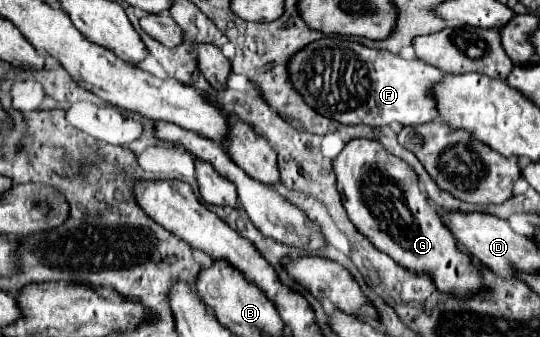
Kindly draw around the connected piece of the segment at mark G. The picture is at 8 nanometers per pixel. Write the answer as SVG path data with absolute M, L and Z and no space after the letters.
M353 138L333 162L337 188L349 220L375 248L389 254L403 268L431 274L439 290L455 296L471 296L481 290L481 272L467 254L457 248L449 228L441 222L425 192L419 188L415 170L389 154L377 140Z

